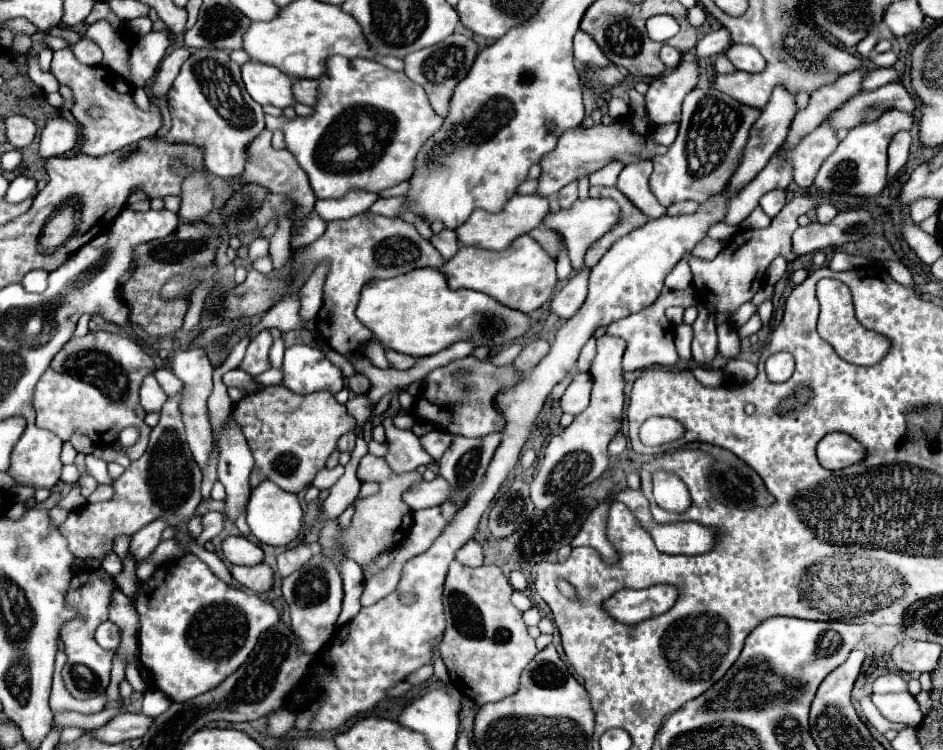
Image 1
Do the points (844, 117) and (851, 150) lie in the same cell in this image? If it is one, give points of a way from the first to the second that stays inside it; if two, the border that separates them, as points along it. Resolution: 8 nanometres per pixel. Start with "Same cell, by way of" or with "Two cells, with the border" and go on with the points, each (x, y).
Two cells, with the border (849, 131), (861, 123), (875, 121), (890, 109), (902, 110), (904, 113), (912, 114)

